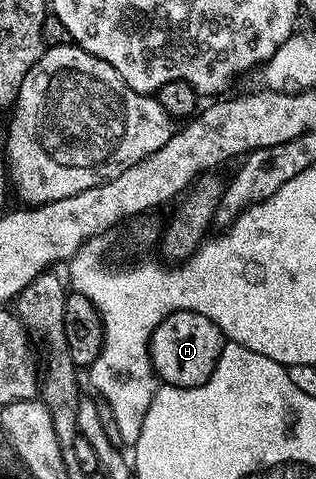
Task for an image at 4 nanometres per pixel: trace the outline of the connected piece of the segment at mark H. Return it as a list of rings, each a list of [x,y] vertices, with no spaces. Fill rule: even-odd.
[[[180,309],[167,315],[167,319],[163,319],[159,323],[159,327],[155,327],[155,331],[148,334],[147,340],[154,373],[164,384],[186,389],[187,387],[199,387],[213,374],[215,363],[221,354],[223,334],[220,327],[210,319],[208,313],[197,313],[193,309]]]

